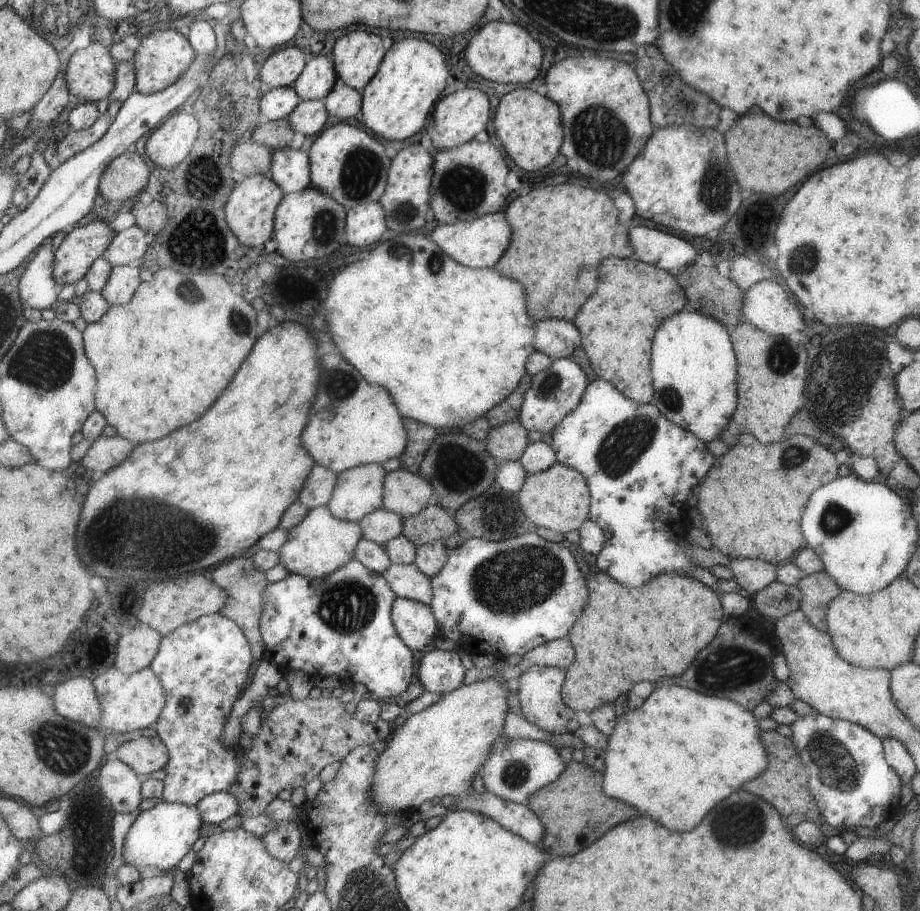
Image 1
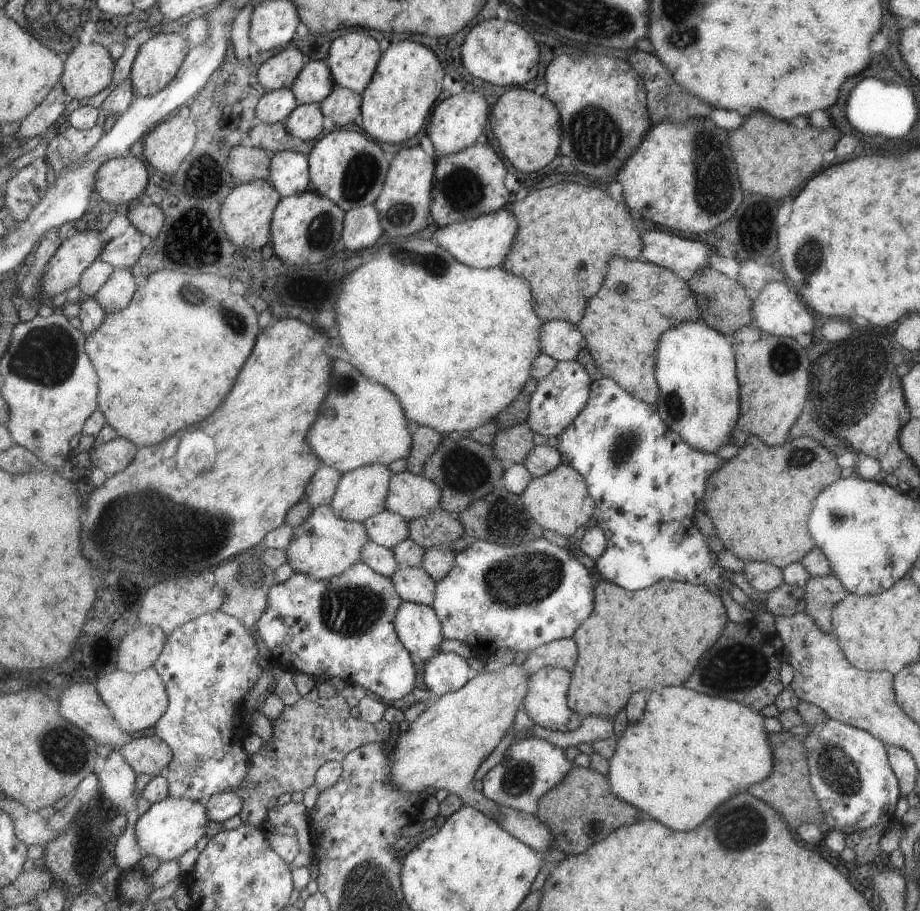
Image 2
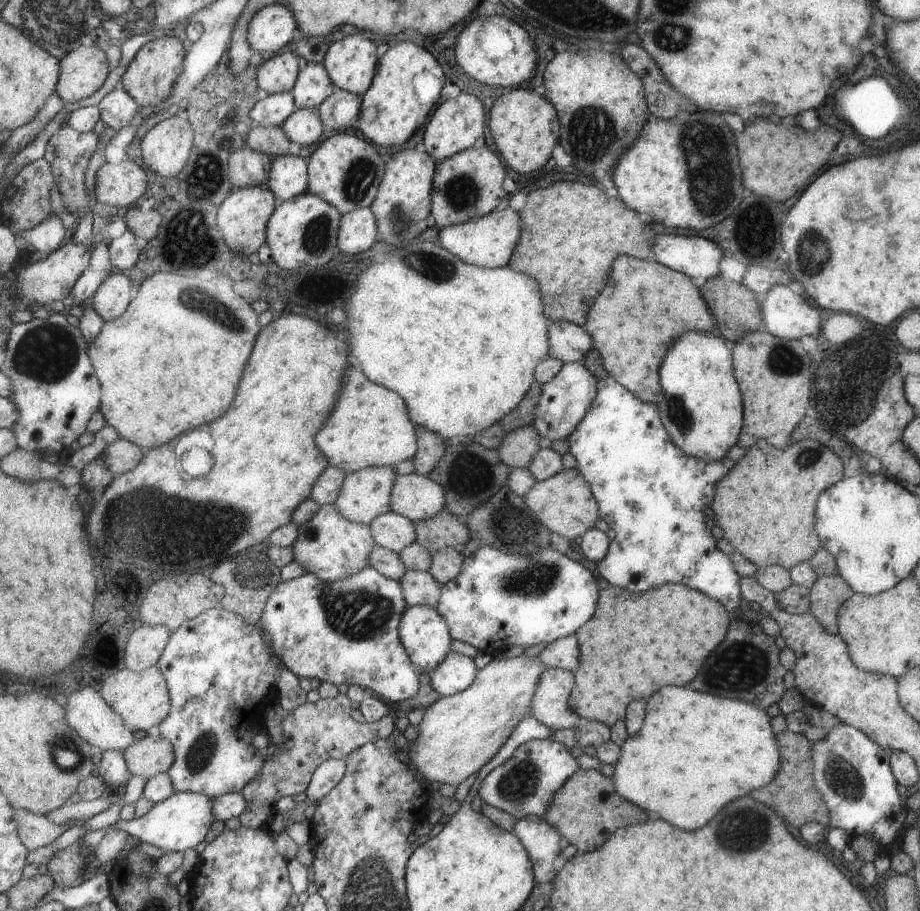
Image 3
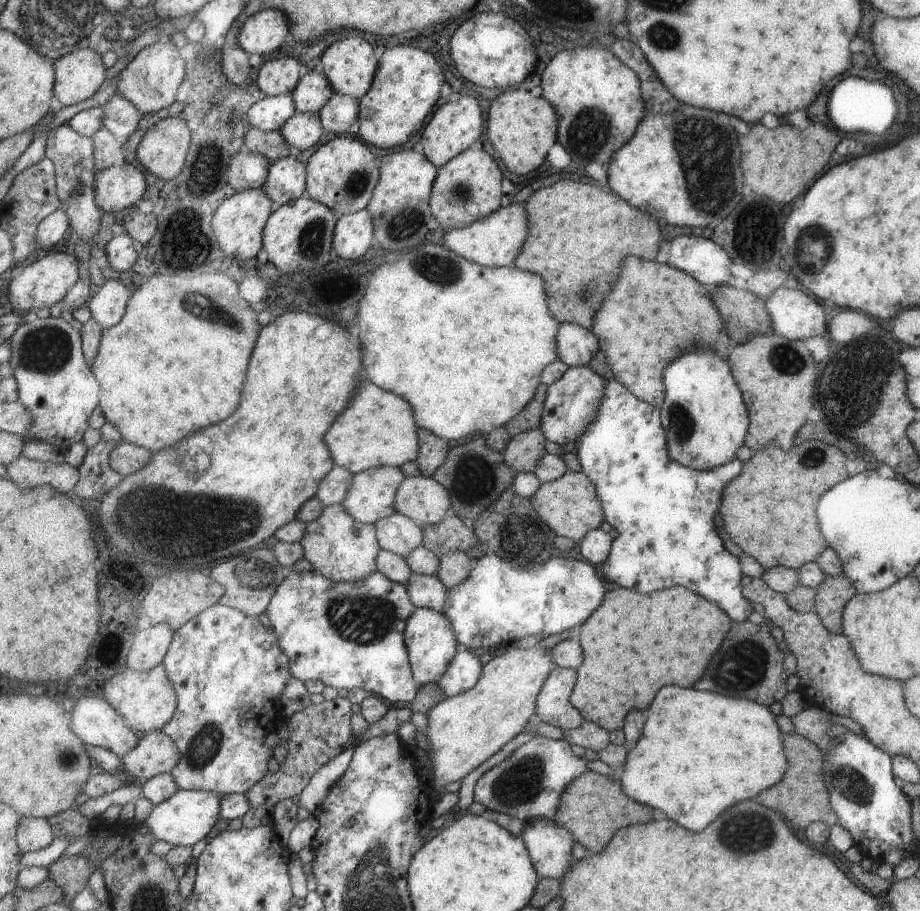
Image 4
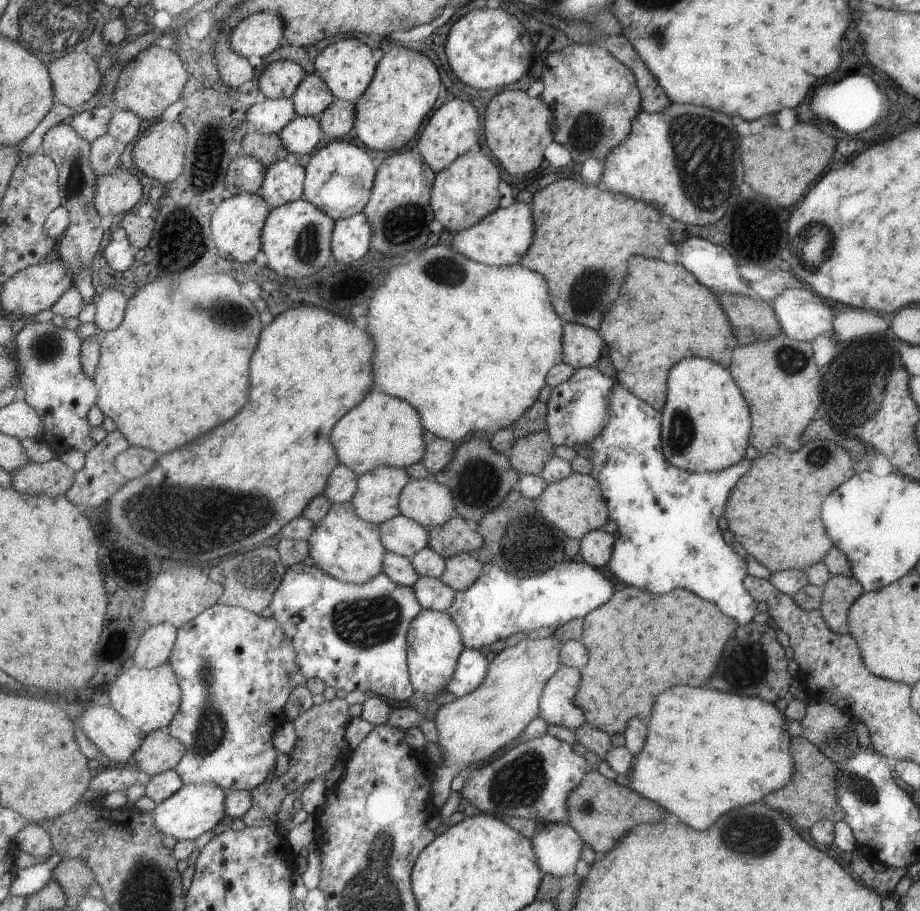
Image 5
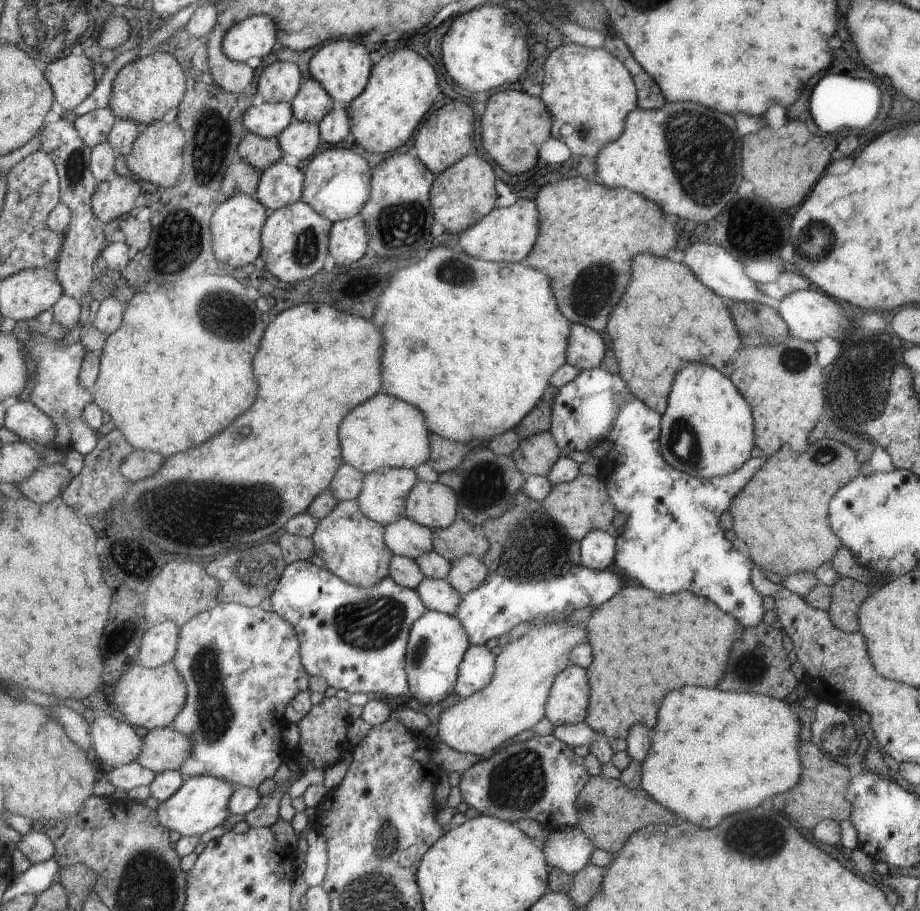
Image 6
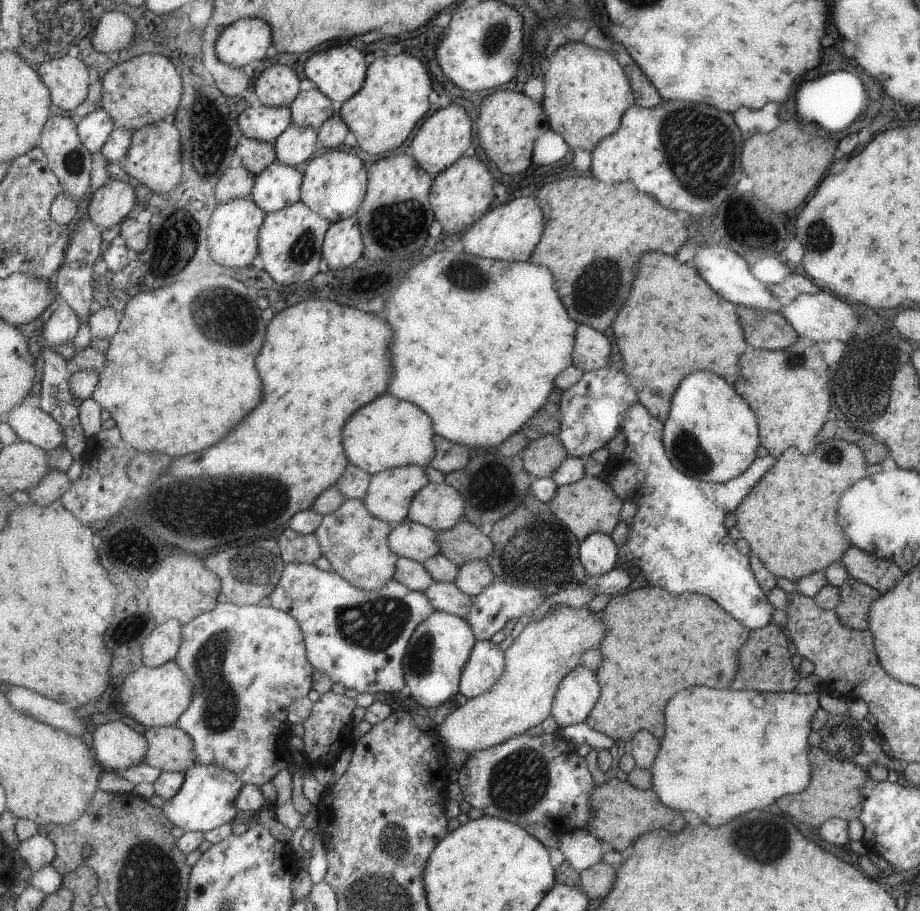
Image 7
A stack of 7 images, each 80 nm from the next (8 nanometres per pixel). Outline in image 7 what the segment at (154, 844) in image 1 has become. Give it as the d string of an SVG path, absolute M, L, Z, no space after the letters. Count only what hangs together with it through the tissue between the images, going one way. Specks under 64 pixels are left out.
M194 765L186 773L186 782L179 794L171 800L167 800L163 806L163 812L173 822L174 826L181 828L185 833L207 832L223 824L228 824L237 816L235 800L243 789L243 782L239 776L231 770L225 770L221 766Z

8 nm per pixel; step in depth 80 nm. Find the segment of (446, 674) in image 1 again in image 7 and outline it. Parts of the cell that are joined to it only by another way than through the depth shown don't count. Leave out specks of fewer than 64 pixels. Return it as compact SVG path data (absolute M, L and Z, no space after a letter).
M476 641L470 661L462 671L458 685L458 694L465 698L476 698L486 693L498 682L505 669L505 653L497 645L485 641Z

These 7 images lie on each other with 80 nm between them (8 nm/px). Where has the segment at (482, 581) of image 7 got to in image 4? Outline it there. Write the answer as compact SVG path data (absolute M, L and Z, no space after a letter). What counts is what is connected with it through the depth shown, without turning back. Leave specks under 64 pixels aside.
M450 551L438 557L438 567L435 576L446 589L461 584L473 568L474 560L463 551Z

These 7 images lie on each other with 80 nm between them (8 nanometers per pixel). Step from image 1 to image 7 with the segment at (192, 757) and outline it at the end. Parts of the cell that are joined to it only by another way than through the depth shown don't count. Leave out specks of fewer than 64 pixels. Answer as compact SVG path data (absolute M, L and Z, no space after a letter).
M219 602L214 610L205 612L191 620L189 624L183 625L182 649L179 650L179 655L175 660L186 671L188 678L191 678L194 686L194 702L190 702L190 709L186 711L186 714L183 714L182 718L179 718L177 726L185 730L194 739L195 765L213 766L215 764L215 766L221 766L225 770L235 772L244 785L251 784L259 787L273 781L283 768L288 768L289 756L287 756L285 750L289 750L287 744L292 737L292 723L287 718L287 714L290 714L291 706L296 701L299 701L299 698L306 698L307 694L311 692L314 686L314 673L316 672L314 667L311 666L311 662L307 660L306 639L303 636L302 627L299 626L299 622L295 618L291 618L287 612L281 612L281 610L273 608L272 605L264 608L257 605L238 606L234 603Z

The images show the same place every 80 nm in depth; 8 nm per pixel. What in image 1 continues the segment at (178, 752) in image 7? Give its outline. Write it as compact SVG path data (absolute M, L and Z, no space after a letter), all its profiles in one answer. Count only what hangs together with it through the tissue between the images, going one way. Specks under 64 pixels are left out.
M137 736L119 746L114 755L145 776L160 771L170 761L169 747L159 736Z

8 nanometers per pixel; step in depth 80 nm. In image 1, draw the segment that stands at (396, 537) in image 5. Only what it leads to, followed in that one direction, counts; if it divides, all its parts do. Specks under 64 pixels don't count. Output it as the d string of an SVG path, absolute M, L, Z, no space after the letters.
M384 506L360 520L364 538L387 546L388 542L402 534L404 518Z

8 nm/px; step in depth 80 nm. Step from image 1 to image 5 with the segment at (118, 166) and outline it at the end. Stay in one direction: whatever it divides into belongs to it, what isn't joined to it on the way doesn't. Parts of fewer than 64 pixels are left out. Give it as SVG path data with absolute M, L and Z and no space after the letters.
M120 167L110 175L99 177L97 190L94 201L103 216L131 212L145 194L141 178Z

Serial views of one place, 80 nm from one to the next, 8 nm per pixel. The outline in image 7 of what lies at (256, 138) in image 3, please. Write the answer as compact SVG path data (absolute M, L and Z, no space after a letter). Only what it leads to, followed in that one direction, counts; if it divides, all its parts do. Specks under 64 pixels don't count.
M248 137L240 142L236 155L241 160L241 166L249 168L255 175L261 174L278 160L275 142Z

